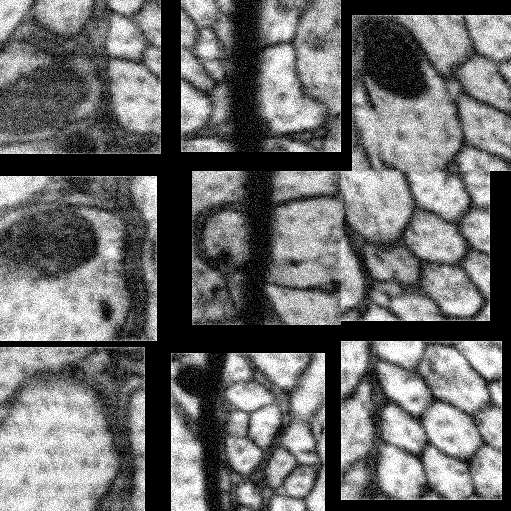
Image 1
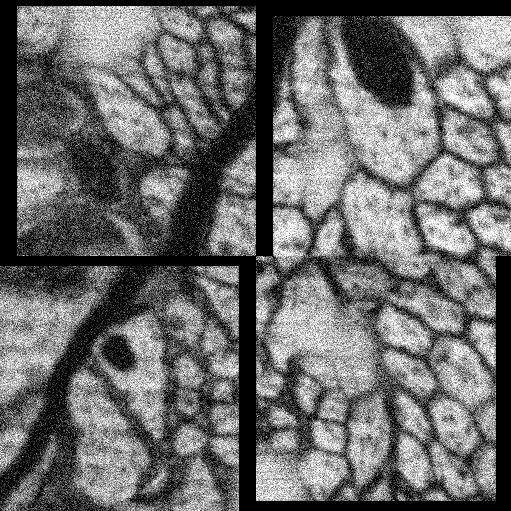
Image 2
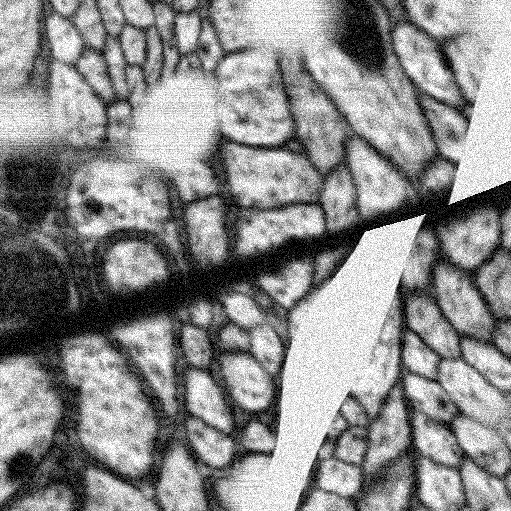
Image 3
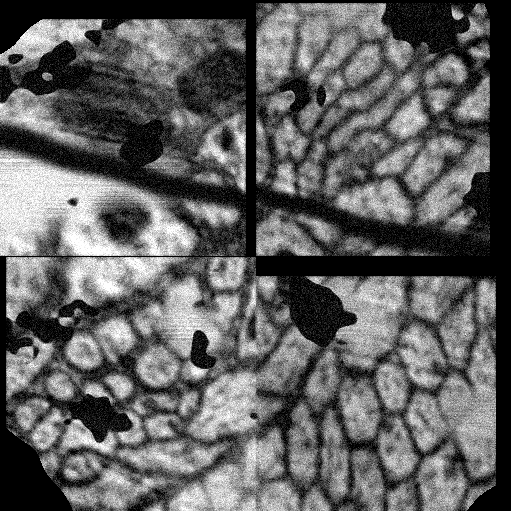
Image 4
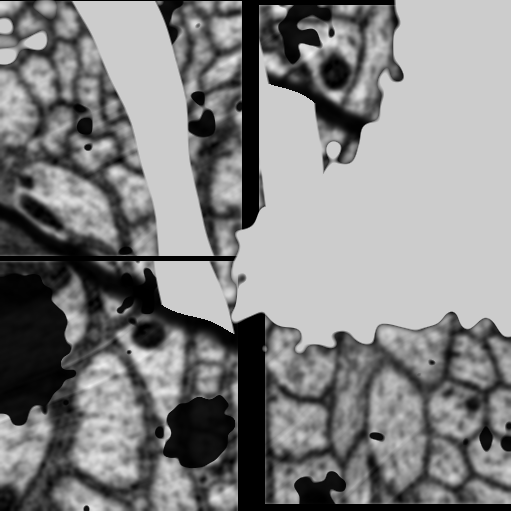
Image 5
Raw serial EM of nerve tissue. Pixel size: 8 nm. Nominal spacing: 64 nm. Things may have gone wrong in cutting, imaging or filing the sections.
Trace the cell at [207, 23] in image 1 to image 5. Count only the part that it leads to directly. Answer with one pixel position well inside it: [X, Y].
[66, 20]

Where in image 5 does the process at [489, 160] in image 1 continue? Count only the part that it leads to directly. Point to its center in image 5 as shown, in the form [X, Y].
[454, 409]

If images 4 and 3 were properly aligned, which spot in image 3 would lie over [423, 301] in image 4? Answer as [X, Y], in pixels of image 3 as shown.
[400, 141]

